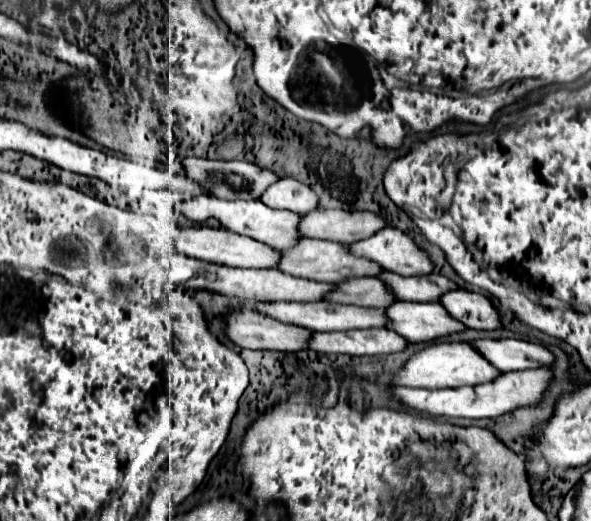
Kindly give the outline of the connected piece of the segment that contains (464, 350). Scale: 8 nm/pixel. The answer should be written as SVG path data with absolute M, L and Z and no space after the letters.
M436 342L406 362L406 366L396 374L396 384L412 388L460 388L464 384L486 384L488 380L496 380L496 376L500 376L500 370L492 368L492 364L488 364L472 344Z

